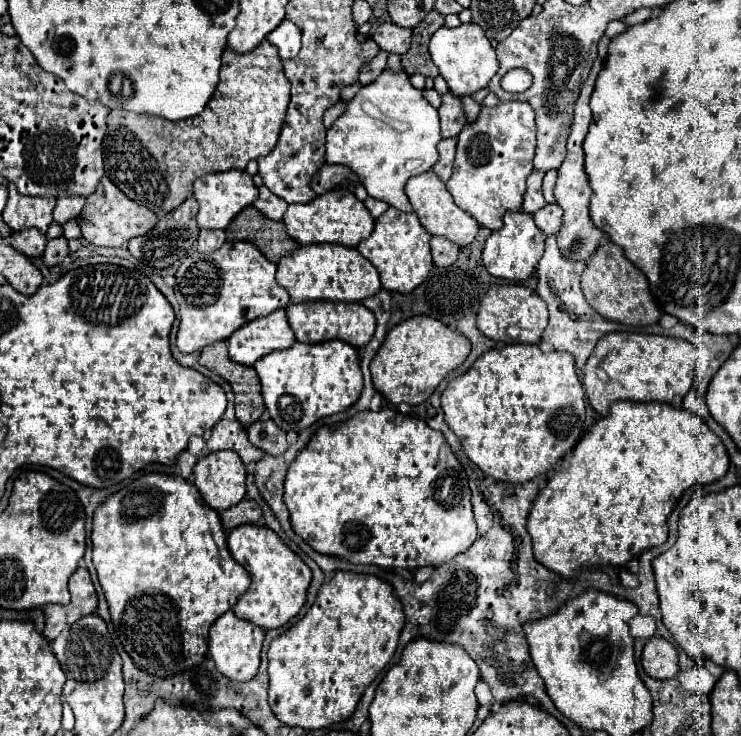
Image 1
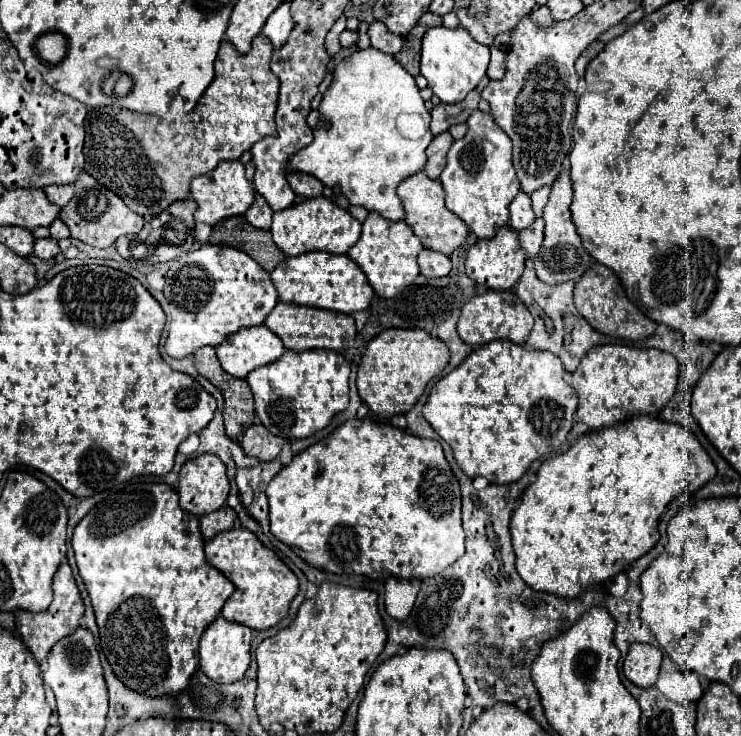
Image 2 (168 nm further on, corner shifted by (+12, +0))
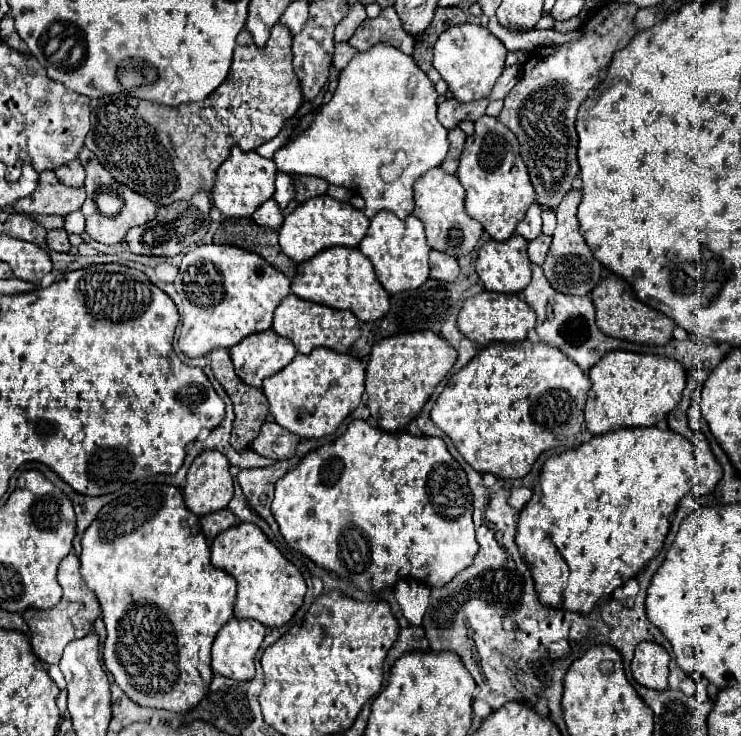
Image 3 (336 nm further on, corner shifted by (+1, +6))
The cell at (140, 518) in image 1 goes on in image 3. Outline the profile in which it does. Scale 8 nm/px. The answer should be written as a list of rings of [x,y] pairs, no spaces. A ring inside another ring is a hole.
[[[145,483],[127,493],[125,499],[105,505],[83,533],[81,545],[81,575],[101,603],[107,627],[103,659],[115,683],[143,707],[177,713],[193,709],[209,689],[213,677],[211,645],[217,631],[233,617],[237,597],[237,581],[211,565],[211,549],[199,517],[185,507],[177,487]]]

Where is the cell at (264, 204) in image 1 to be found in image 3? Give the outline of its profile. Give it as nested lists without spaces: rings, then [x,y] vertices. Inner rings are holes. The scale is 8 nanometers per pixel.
[[[275,199],[265,201],[255,213],[253,213],[253,221],[263,225],[263,227],[271,227],[271,229],[279,229],[283,223],[283,209],[277,205]]]

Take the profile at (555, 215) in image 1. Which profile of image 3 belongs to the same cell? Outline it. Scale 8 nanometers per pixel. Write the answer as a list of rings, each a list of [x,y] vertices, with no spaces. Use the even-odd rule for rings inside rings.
[[[539,235],[535,241],[529,243],[529,259],[531,263],[537,263],[537,265],[543,265],[545,261],[545,255],[547,255],[547,249],[549,249],[549,243],[551,243],[551,235]]]

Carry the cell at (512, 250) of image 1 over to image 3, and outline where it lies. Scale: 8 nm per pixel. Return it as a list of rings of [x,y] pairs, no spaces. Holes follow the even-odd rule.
[[[519,235],[509,237],[509,241],[489,239],[479,249],[475,267],[487,291],[519,293],[531,281],[527,241]]]

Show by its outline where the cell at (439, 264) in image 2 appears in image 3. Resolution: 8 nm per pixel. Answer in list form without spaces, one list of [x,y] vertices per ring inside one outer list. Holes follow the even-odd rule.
[[[431,251],[429,257],[429,267],[431,267],[431,277],[433,279],[443,279],[443,281],[453,281],[459,275],[459,263],[455,257],[443,253],[443,251]]]

